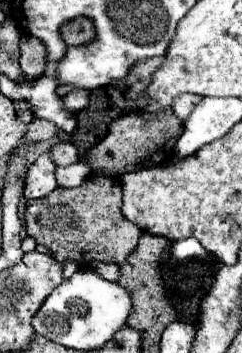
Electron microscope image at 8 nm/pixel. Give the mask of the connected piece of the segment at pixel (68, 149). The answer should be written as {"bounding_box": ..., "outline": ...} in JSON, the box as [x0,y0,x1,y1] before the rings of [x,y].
{"bounding_box":[52,143,78,165],"outline":[[[58,143],[52,147],[52,159],[56,165],[72,165],[78,161],[78,149],[74,143]]]}

